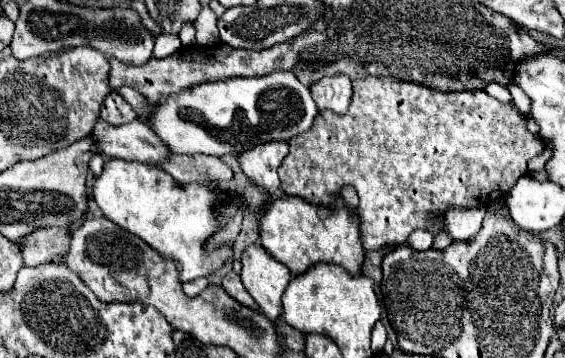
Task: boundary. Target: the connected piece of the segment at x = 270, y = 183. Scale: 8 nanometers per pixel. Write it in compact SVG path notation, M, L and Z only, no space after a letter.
M272 140L268 144L258 144L256 148L242 152L238 160L240 168L254 184L260 184L260 188L274 194L280 190L280 180L276 170L286 154L288 154L288 142Z

